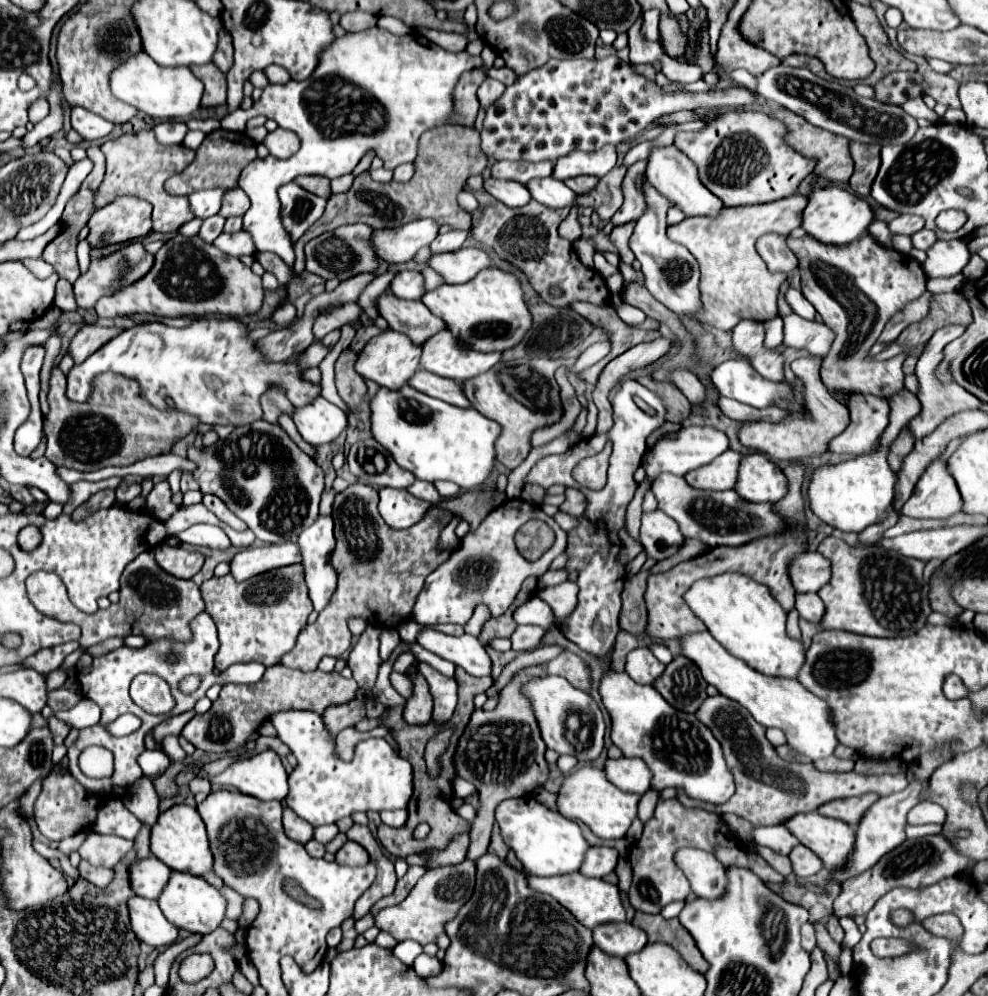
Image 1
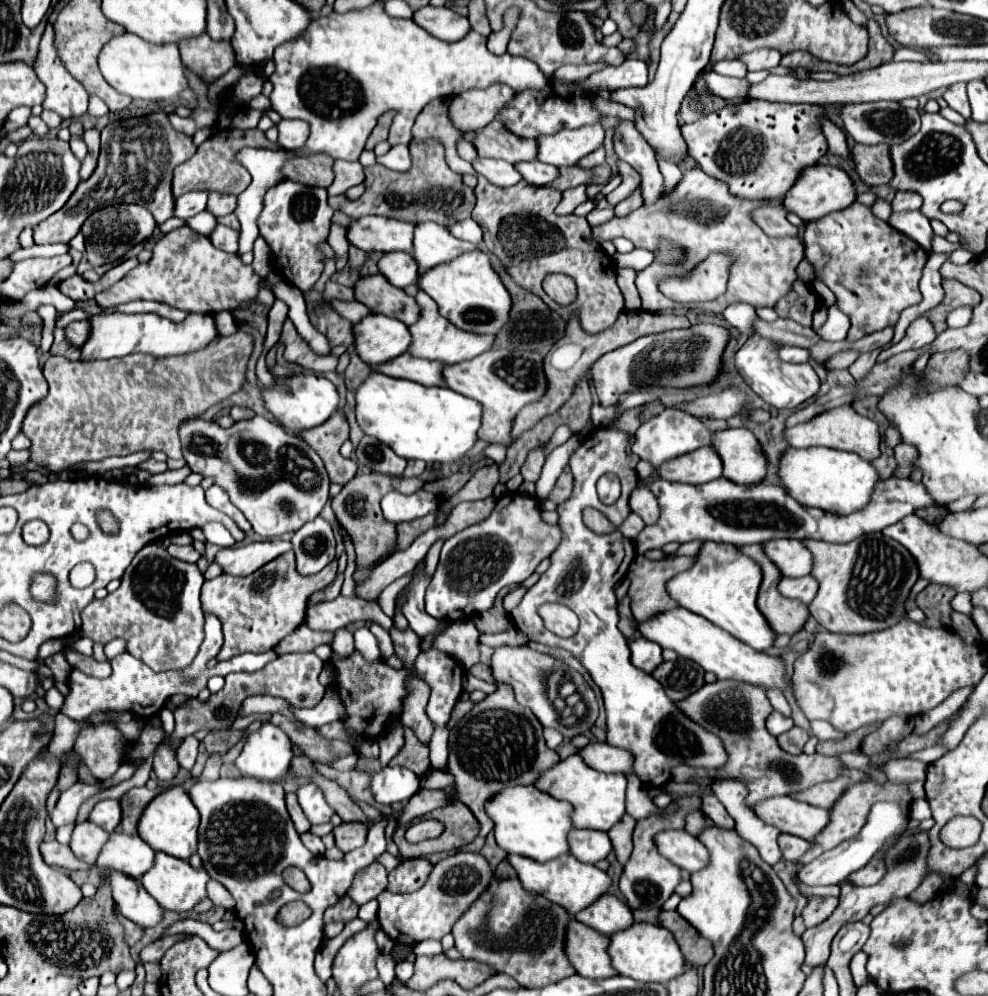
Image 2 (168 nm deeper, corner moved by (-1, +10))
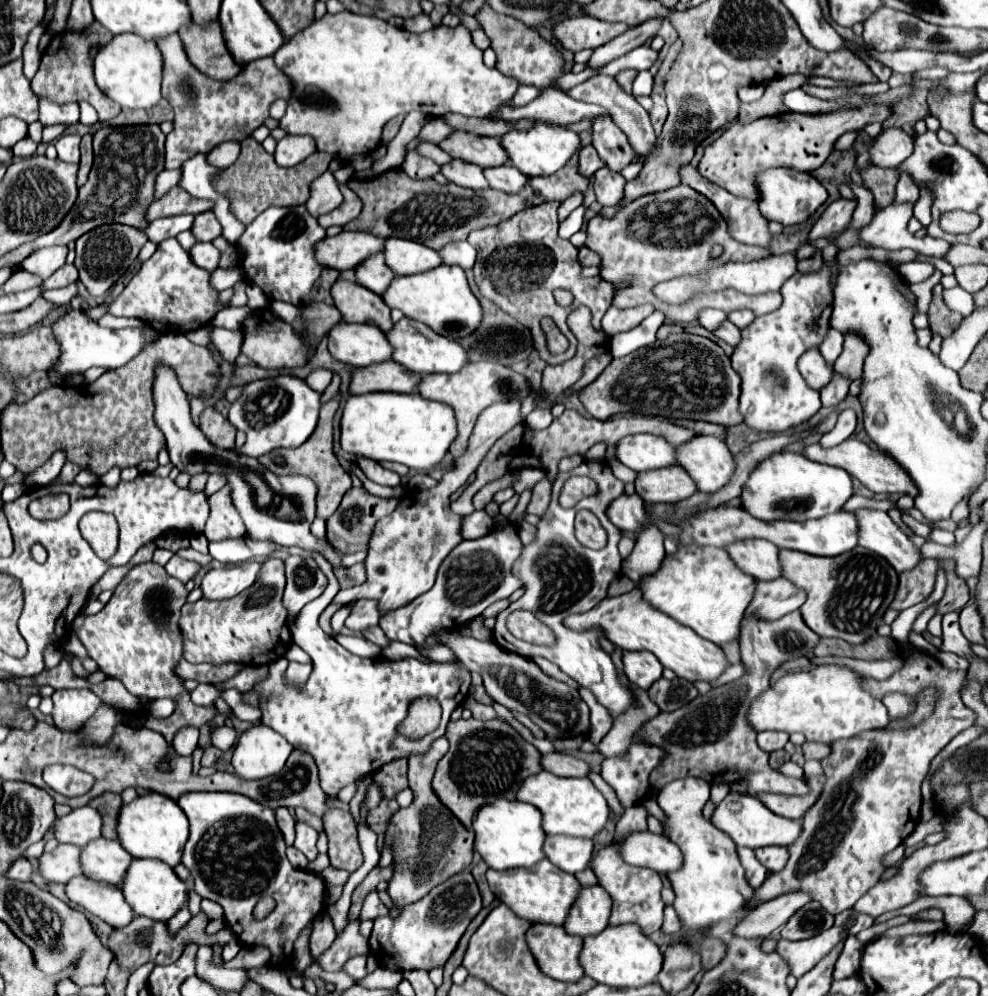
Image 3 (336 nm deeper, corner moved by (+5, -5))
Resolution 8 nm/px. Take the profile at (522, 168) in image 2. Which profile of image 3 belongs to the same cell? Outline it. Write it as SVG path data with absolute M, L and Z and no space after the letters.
M507 166L507 168L489 168L489 170L483 170L485 172L485 178L489 180L491 188L495 190L503 190L503 192L509 192L509 194L517 194L525 188L527 184L527 176L521 174L515 166Z

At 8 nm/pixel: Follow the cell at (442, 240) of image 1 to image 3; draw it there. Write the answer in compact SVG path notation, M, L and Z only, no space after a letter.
M459 240L459 242L449 242L445 248L441 248L441 256L445 264L457 264L463 270L469 270L475 264L477 250L467 240Z

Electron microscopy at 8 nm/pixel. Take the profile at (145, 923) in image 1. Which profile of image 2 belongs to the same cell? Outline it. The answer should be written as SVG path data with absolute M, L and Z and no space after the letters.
M111 871L107 875L107 883L111 885L111 895L113 895L115 907L123 917L131 919L133 923L137 923L141 927L151 927L161 921L163 909L143 889L143 885L137 879L133 879L125 873Z

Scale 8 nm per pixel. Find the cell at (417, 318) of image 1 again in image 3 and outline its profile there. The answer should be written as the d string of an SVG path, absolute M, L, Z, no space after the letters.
M337 280L331 288L331 296L345 322L373 324L383 332L389 332L393 328L393 320L389 314L391 308L381 296L369 292L361 284Z

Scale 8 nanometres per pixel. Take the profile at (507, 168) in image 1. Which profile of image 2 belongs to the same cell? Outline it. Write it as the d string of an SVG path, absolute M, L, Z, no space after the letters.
M491 121L487 127L475 131L473 145L479 157L493 157L503 159L507 163L519 161L533 161L537 155L537 143L527 141L523 137L515 137L501 121Z

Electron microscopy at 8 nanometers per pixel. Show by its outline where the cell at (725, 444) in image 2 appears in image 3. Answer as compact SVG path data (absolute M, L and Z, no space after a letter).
M695 436L689 444L681 444L679 466L693 474L701 492L717 492L731 482L737 462L723 440L715 436Z

